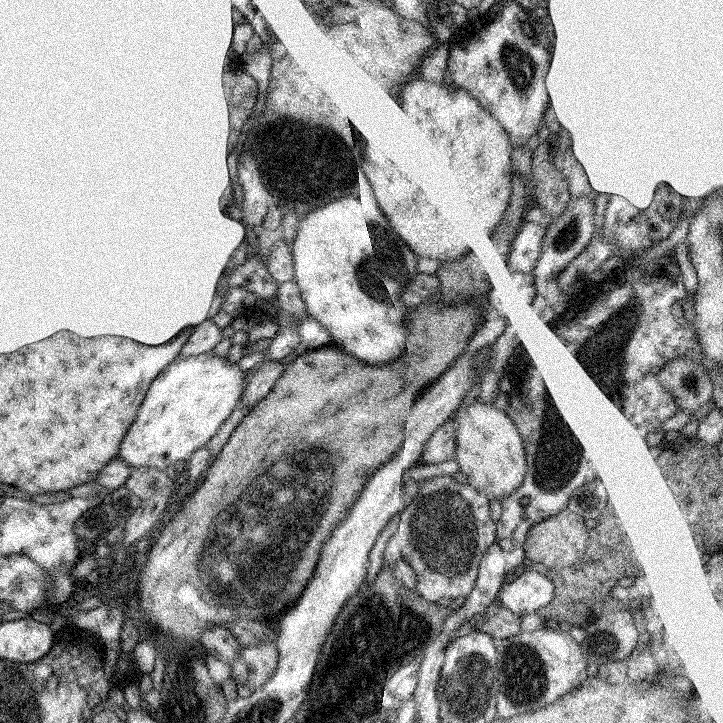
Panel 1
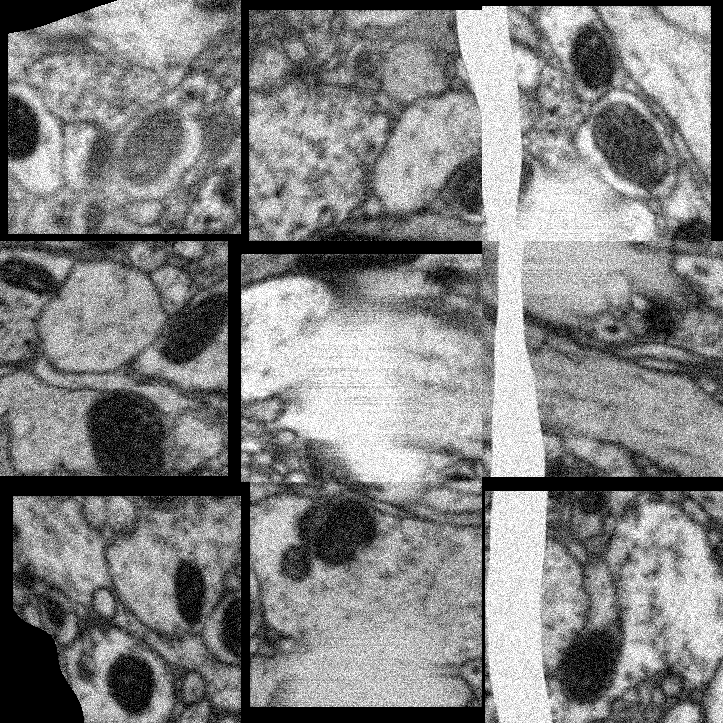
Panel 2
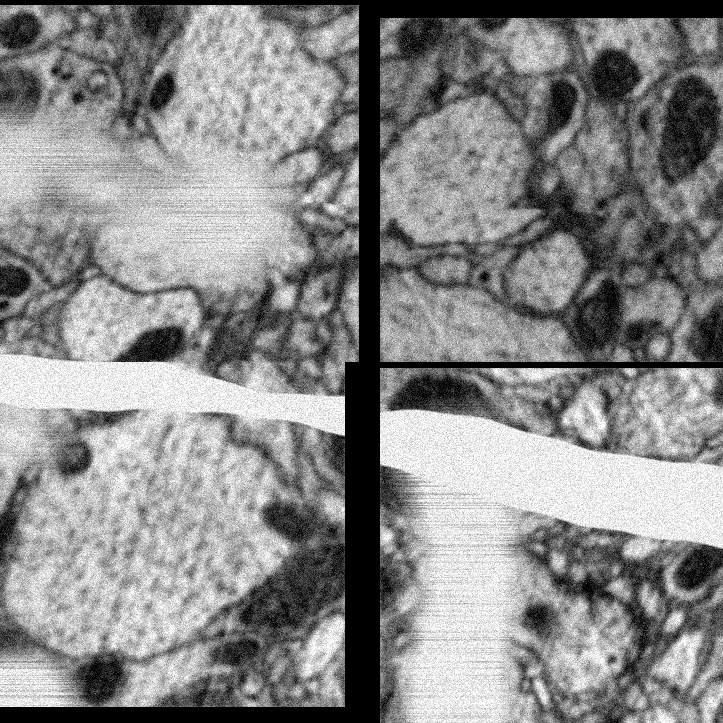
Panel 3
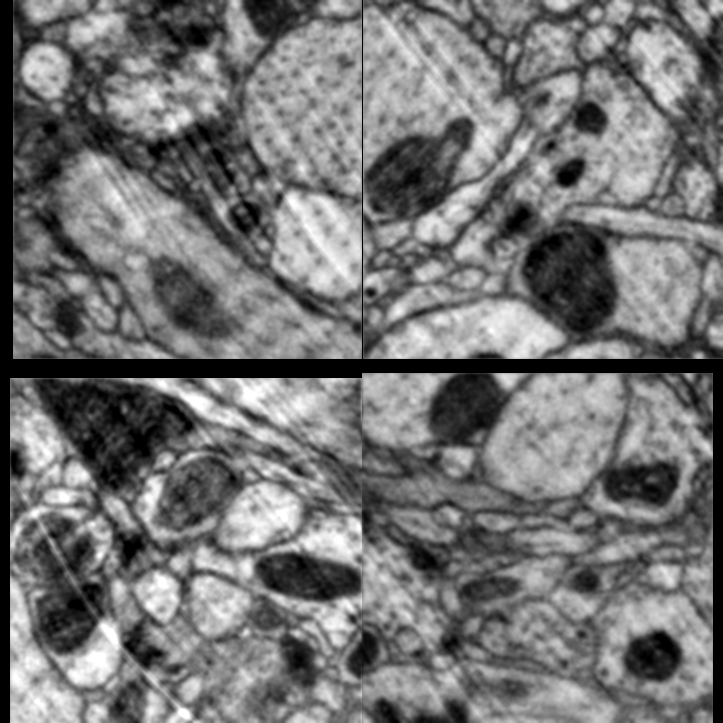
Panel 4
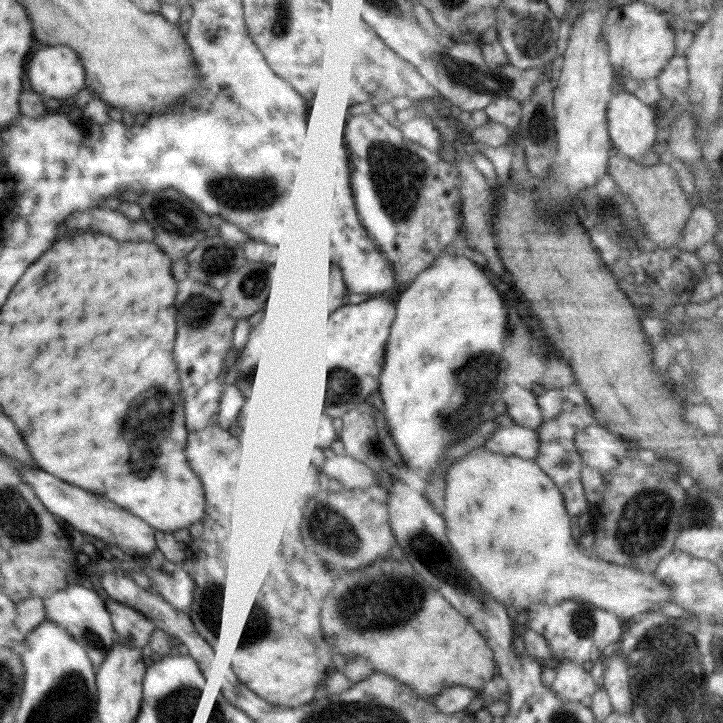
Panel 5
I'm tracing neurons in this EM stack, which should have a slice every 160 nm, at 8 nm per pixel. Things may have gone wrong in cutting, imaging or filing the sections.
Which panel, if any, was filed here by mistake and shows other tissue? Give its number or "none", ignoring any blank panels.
3

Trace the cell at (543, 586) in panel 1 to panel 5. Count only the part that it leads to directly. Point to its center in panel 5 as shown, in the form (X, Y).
(632, 126)

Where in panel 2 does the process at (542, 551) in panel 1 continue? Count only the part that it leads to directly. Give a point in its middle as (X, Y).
(408, 71)

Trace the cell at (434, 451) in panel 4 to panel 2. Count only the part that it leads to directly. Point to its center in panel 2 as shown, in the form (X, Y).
(177, 290)

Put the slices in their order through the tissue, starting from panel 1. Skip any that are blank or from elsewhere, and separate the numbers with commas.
1, 4, 2, 5

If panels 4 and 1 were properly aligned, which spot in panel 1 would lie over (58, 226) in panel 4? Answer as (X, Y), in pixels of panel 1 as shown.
(182, 679)

